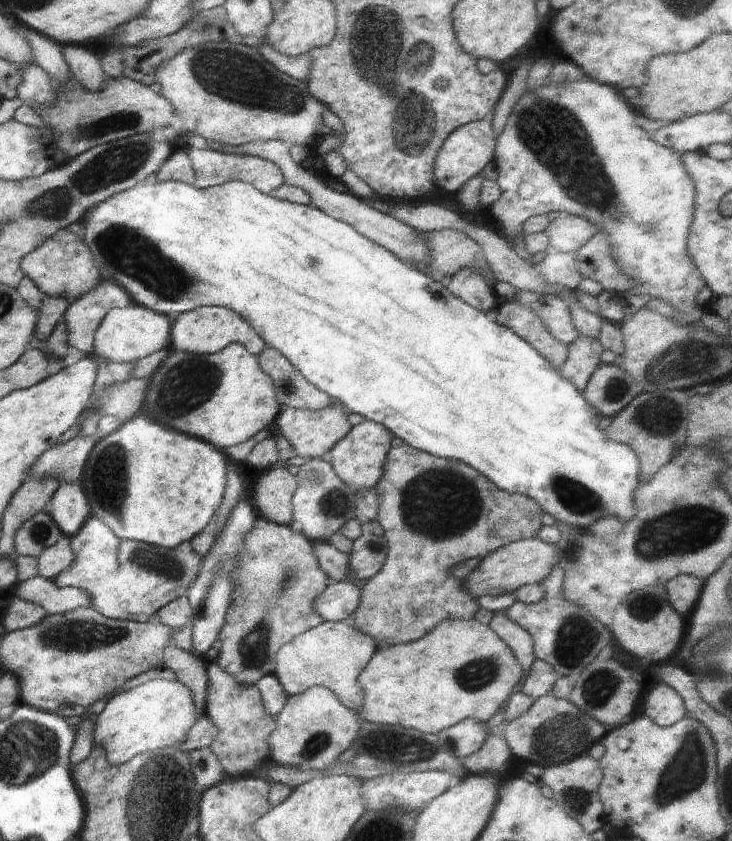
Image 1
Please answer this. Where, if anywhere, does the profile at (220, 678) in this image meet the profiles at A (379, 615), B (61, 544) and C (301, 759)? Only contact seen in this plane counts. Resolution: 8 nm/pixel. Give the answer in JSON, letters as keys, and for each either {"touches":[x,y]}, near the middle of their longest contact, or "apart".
{"A":"apart","B":"apart","C":{"touches":[269,735]}}

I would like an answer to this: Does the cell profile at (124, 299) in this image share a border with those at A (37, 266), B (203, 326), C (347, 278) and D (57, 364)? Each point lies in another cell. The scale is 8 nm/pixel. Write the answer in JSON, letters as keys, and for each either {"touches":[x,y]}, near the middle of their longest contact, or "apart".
{"A":{"touches":[88,292]},"B":"apart","C":{"touches":[124,289]},"D":{"touches":[66,339]}}

